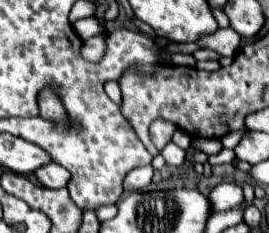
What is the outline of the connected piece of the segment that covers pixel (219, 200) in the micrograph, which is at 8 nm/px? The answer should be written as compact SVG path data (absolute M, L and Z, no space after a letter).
M219 183L209 193L209 201L211 201L211 213L219 213L219 211L237 209L245 199L243 199L241 185L237 185L237 183Z

